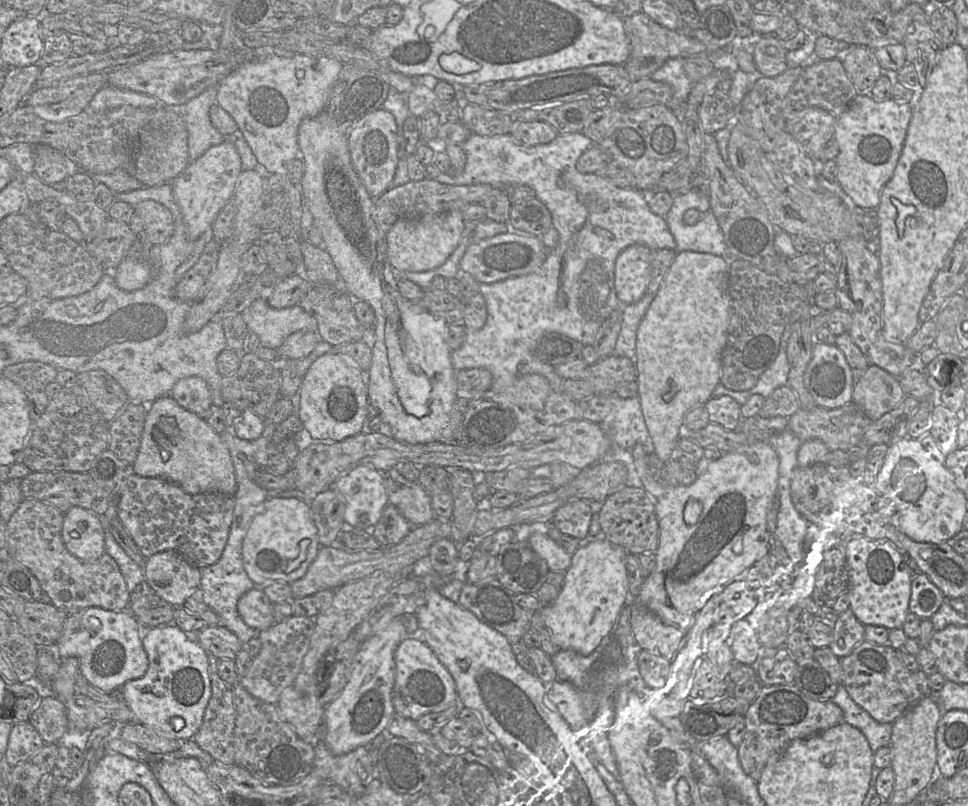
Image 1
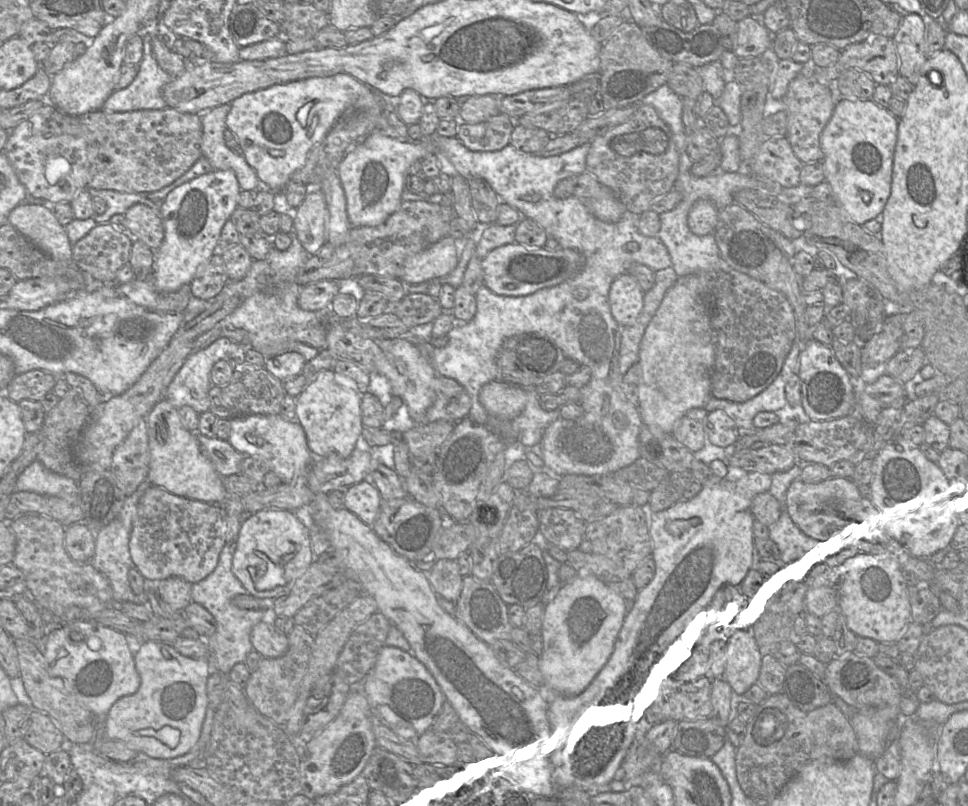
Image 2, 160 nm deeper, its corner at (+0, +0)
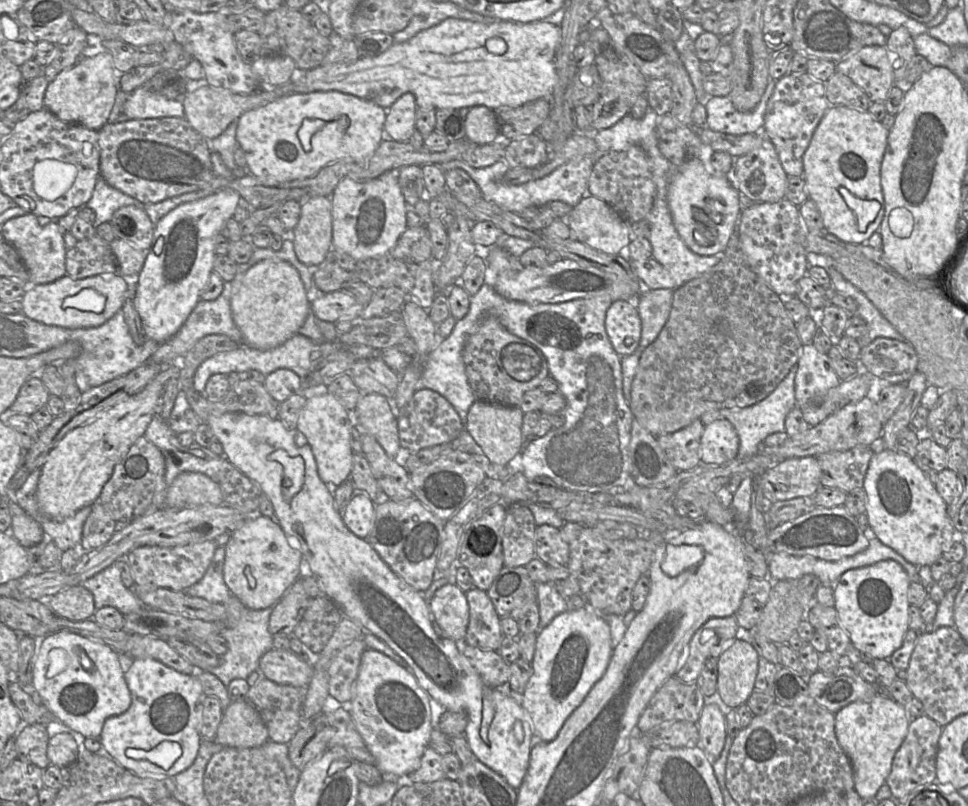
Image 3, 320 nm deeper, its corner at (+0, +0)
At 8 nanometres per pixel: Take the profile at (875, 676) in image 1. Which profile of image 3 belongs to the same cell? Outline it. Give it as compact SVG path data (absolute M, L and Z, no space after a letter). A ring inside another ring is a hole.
M840 666L833 674L824 674L817 670L809 677L808 688L814 702L833 714L852 702L877 695L873 685L863 680L851 666Z

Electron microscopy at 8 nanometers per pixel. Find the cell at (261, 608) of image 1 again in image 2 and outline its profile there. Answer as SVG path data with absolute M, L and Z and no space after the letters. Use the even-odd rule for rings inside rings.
M264 620L253 626L250 638L253 649L263 658L278 658L288 650L288 637Z

